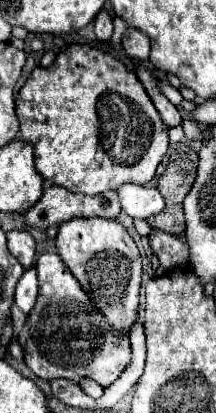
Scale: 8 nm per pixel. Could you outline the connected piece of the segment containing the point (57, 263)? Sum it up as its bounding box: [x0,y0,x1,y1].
[18,253,130,387]

